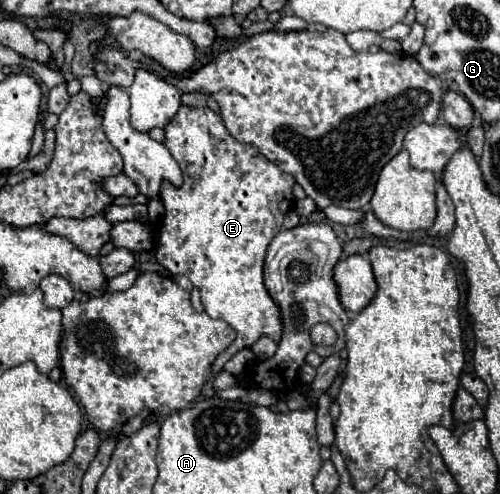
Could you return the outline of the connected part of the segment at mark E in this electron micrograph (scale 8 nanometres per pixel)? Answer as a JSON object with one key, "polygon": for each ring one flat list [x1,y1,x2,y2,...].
{"polygon":[[182,105,176,117,164,127,166,141,164,145,178,161,182,173,194,181,192,189,186,195,178,195,178,189,170,183,162,185,162,203,164,203,164,219,160,221,160,239,156,245,156,261,166,267,172,275,186,275,192,285,200,289,204,311,212,319,222,319,230,327,236,329,234,343,218,355,212,365,212,371,218,373,224,363,240,349,252,347,260,337,272,337,272,341,280,343,282,337,282,321,280,321,280,307,270,297,262,269,264,269,264,255,274,239,274,235,282,229,284,215,292,209,292,187,294,177,280,171,274,163,262,157,252,145,238,143,224,127,222,119,206,109,186,107]]}

